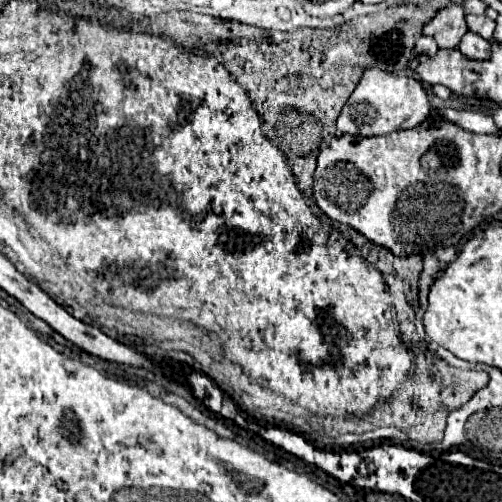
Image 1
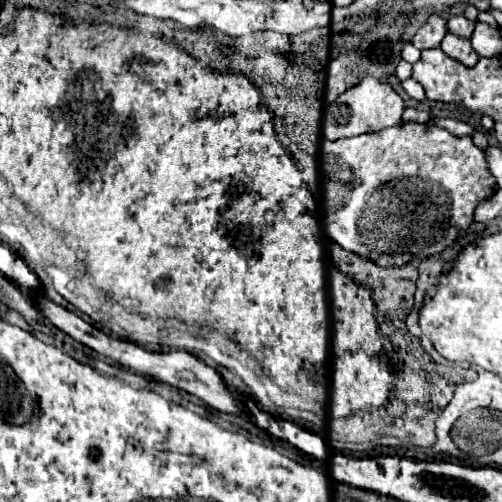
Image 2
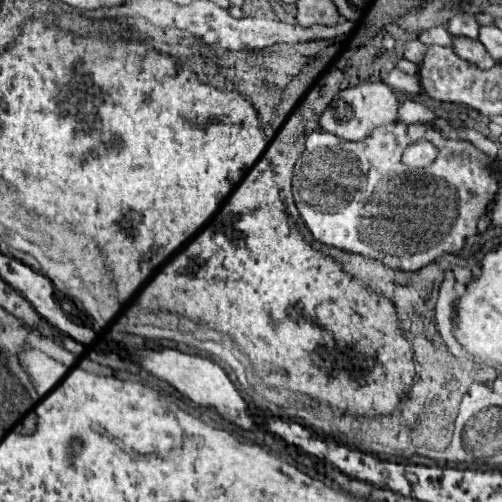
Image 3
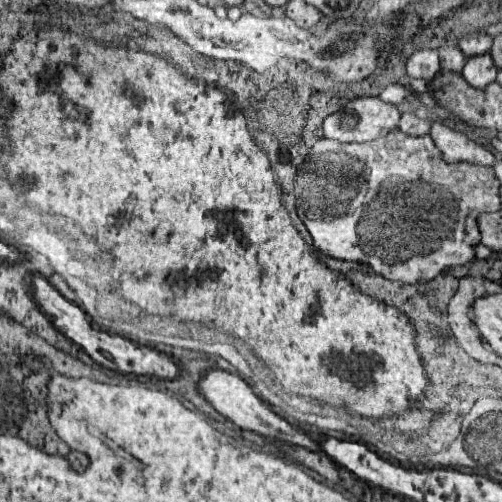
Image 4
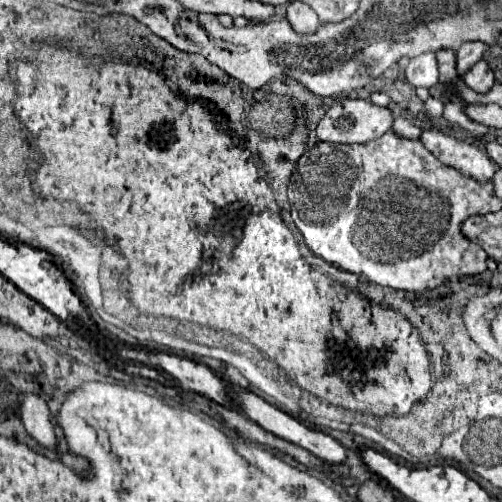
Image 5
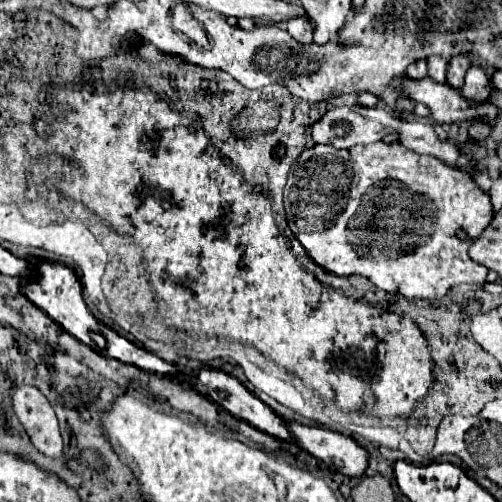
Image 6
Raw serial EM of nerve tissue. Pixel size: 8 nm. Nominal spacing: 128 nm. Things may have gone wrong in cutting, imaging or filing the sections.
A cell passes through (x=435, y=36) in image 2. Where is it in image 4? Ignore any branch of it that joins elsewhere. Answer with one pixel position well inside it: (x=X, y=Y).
(x=453, y=59)

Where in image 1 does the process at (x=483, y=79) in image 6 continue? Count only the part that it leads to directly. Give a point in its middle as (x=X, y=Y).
(x=474, y=48)

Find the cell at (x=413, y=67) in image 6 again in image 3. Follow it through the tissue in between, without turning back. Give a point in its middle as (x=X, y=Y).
(x=416, y=51)

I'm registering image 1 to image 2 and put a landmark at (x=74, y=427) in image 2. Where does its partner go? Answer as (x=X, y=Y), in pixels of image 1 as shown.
(x=65, y=427)

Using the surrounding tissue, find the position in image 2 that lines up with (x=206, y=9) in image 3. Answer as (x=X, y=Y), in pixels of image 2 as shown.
(x=215, y=4)

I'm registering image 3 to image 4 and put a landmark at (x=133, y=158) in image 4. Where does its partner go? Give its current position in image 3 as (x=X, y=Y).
(x=143, y=165)

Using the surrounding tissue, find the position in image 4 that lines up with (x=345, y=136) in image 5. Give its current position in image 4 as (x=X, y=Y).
(x=345, y=136)

